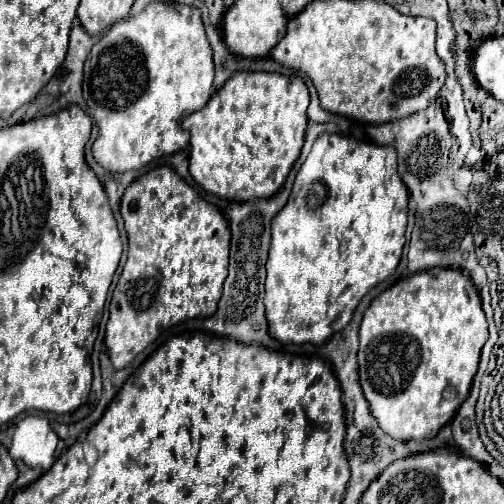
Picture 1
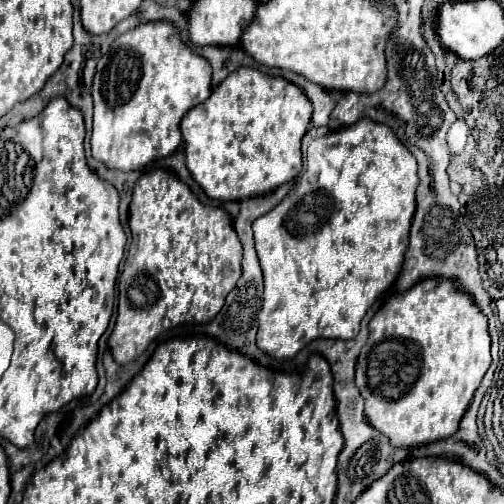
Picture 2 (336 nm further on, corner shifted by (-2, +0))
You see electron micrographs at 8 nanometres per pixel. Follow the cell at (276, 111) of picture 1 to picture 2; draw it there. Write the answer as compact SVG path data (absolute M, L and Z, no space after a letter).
M242 67L228 75L206 103L184 115L180 131L186 167L212 199L242 201L270 193L302 171L300 141L310 115L312 103L294 83Z

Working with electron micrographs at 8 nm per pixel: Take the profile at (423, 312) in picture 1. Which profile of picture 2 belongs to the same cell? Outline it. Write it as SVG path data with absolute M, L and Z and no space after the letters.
M422 279L418 281L414 287L410 287L406 293L394 295L370 321L370 337L366 341L366 345L360 351L358 363L356 363L356 387L360 389L362 397L364 397L364 415L368 419L368 423L382 431L388 439L390 445L394 447L418 447L418 445L428 445L432 441L440 441L440 439L448 439L450 435L454 435L454 431L458 431L458 423L466 411L466 407L470 405L474 391L478 389L484 373L488 371L490 363L492 363L492 355L490 355L490 335L488 335L488 319L486 315L476 307L476 303L470 299L470 295L466 295L454 281L450 279Z

